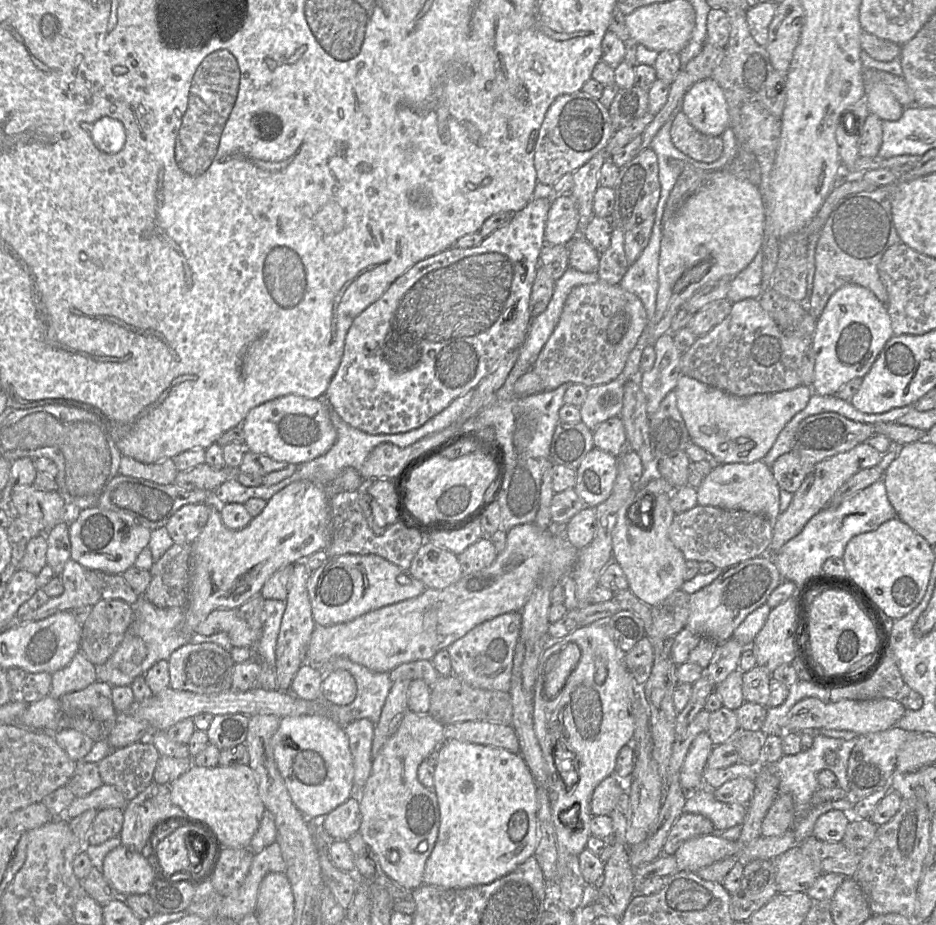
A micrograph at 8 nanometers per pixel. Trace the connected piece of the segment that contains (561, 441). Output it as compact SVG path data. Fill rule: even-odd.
M560 421L552 437L550 459L553 464L576 470L593 448L593 431L582 421L578 423Z

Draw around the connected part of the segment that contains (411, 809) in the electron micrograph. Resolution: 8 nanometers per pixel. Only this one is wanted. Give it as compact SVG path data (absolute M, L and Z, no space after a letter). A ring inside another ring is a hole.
M409 709L404 714L397 730L383 745L372 760L371 773L364 787L355 794L359 797L361 825L359 833L365 843L378 857L381 869L400 886L413 891L423 885L426 861L430 856L438 837L440 824L437 796L433 789L427 789L418 780L418 767L426 757L438 749L444 740L444 725L427 714L416 714ZM391 850L398 852L398 860L391 862Z

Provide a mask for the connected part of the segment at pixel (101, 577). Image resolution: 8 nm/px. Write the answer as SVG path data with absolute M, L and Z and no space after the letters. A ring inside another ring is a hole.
M70 558L63 568L62 573L59 575L63 582L63 593L56 597L49 597L49 600L41 605L38 609L28 612L24 615L15 615L2 629L10 629L13 627L21 626L32 621L44 619L52 614L61 611L71 611L74 608L91 605L94 606L100 600L121 599L126 603L134 606L138 601L138 595L125 581L120 574L108 574L99 570L91 570L79 564Z

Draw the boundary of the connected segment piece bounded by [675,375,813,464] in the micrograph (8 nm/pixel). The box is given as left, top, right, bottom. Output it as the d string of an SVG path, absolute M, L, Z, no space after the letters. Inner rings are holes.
M687 375L679 377L675 392L690 441L712 454L719 464L762 461L781 430L807 406L813 394L810 386L799 385L781 392L741 397Z

